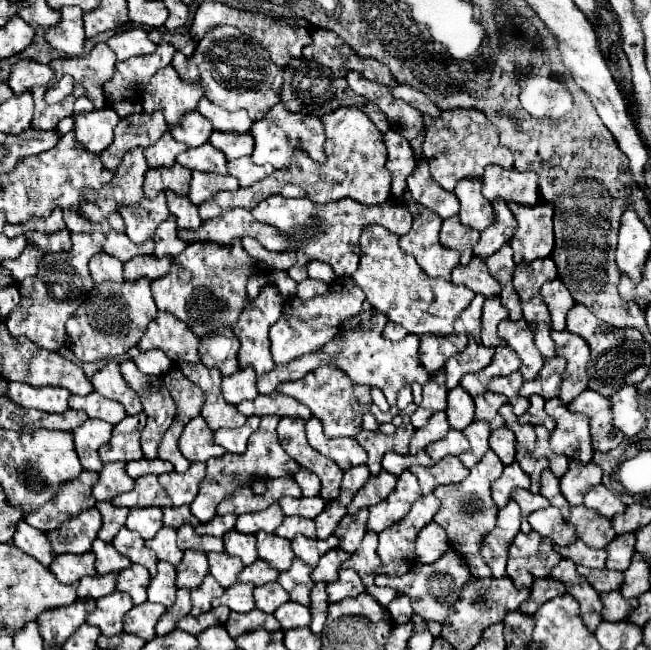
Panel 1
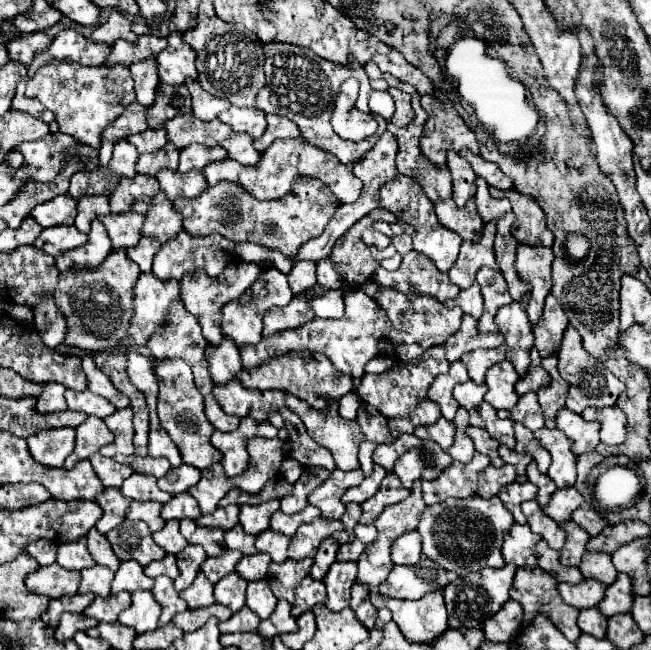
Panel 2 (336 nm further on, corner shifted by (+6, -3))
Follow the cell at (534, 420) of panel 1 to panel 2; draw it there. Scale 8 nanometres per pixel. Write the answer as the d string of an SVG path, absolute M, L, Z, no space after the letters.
M534 391L522 395L512 409L498 411L498 417L512 417L514 421L522 423L530 431L538 431L538 429L544 427L544 417L542 417L542 411L540 411L540 405L538 405L538 397L536 397Z

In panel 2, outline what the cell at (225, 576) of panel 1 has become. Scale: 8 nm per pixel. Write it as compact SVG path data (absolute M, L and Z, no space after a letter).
M224 549L220 555L208 557L208 559L202 563L202 571L204 571L204 575L208 577L210 583L218 583L222 577L234 573L234 567L236 567L236 563L240 561L240 557L242 557L240 551Z

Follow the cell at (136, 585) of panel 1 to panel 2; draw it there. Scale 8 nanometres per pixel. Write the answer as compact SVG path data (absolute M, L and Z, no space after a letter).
M122 561L114 581L112 581L112 593L120 593L120 591L136 591L136 589L152 589L154 579L146 577L142 571L142 565L136 561Z

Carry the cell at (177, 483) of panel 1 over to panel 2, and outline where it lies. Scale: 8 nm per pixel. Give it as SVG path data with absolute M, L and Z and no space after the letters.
M180 465L178 469L170 469L164 479L158 481L158 487L170 495L178 495L188 491L200 481L200 469L192 465Z

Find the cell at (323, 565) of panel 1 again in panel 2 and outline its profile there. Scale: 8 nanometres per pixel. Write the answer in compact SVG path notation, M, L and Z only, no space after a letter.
M332 537L324 539L318 547L318 553L314 557L314 565L310 569L310 577L312 579L324 579L324 575L328 573L328 567L336 561L336 551L338 551L338 541L334 541Z

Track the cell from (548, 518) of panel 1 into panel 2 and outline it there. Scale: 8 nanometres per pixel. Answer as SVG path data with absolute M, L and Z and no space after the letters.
M534 499L526 501L522 505L522 511L524 511L532 531L538 533L548 543L548 547L560 551L560 547L564 545L564 531L560 529L560 525L556 521L552 521L548 515L544 515L542 507Z

